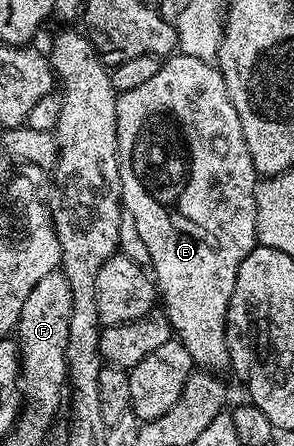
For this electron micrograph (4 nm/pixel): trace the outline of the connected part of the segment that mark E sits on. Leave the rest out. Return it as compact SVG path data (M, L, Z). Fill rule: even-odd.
M173 55L162 60L159 71L155 71L152 79L146 79L140 87L120 94L117 99L117 154L119 155L119 175L121 176L121 204L124 212L135 218L135 227L151 254L151 273L155 278L155 288L159 294L160 304L169 319L176 340L191 355L194 366L205 371L228 370L229 344L225 338L225 316L229 310L231 291L235 291L235 279L239 275L239 263L251 255L259 242L257 239L257 186L259 174L251 163L251 151L247 151L247 139L243 139L243 127L239 123L239 115L235 111L235 103L231 103L231 95L227 91L227 83L216 64L184 55Z

